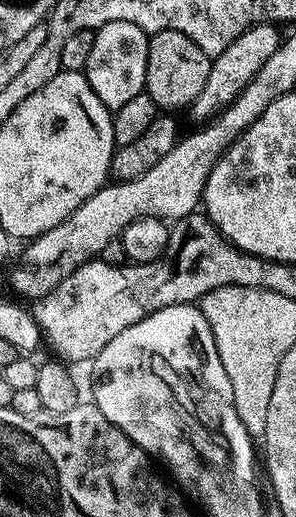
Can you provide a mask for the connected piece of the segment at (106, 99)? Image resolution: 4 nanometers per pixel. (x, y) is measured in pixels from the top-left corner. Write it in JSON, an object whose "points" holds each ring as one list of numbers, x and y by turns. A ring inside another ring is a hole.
{"points":[[110,21,95,30,93,51,89,51,85,76,97,99,108,109,120,109,129,99,147,88,147,56,149,34,137,23]]}

